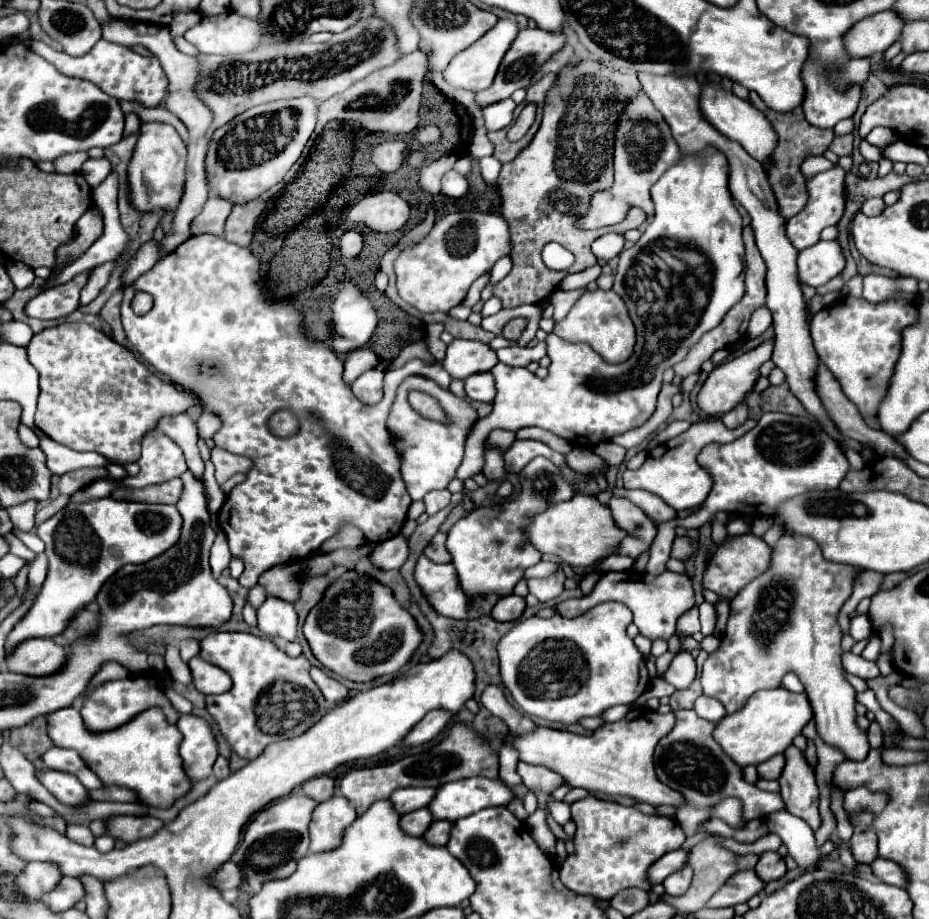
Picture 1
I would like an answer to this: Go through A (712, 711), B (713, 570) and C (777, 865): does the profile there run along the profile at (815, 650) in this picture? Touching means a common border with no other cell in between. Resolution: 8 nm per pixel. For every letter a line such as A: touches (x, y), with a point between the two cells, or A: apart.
A: touches (717, 699)
B: touches (742, 589)
C: apart

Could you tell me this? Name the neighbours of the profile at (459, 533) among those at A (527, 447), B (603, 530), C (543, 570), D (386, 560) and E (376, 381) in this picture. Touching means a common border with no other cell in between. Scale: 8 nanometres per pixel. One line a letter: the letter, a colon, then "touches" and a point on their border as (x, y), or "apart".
A: touches (539, 456)
B: touches (539, 514)
C: touches (530, 566)
D: apart
E: apart

